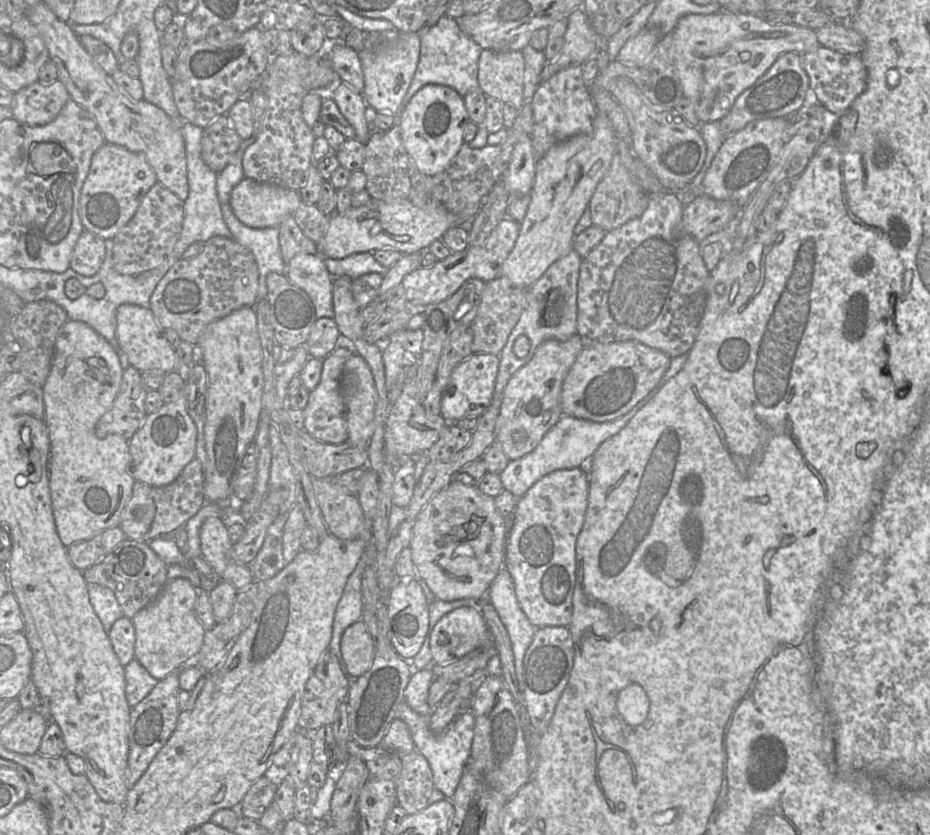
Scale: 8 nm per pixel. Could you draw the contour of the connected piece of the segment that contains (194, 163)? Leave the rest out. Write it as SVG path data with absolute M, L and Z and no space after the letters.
M174 120L183 138L187 158L188 196L184 201L184 222L169 263L174 265L182 258L184 251L196 242L206 242L213 237L230 237L230 231L223 218L217 193L217 174L210 170L202 158L203 128L188 121Z

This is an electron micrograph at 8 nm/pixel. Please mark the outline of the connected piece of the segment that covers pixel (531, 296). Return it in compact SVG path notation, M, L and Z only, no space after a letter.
M571 249L551 264L528 289L521 317L499 353L499 369L495 382L495 396L502 398L511 376L534 355L546 340L566 341L577 333L577 283L582 256Z

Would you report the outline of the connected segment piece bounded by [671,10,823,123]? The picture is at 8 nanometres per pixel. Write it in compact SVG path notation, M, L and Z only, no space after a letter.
M720 10L717 13L704 15L704 14L689 14L682 16L675 28L671 33L672 37L672 56L676 66L677 74L683 87L684 97L689 99L694 107L697 118L703 122L719 121L721 118L726 116L731 108L733 107L738 96L747 88L752 86L776 61L776 59L786 53L795 52L797 54L803 54L806 52L812 52L816 49L823 47L819 43L815 30L807 27L798 26L795 24L771 24L761 19L759 16L729 12L727 10Z

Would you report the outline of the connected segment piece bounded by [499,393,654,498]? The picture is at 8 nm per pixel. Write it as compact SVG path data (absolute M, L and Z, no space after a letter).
M654 393L640 401L627 414L611 421L594 422L582 418L563 416L549 429L539 445L530 453L509 461L499 474L503 487L517 498L522 497L537 481L547 474L561 469L585 467L599 448L610 437L617 434L630 419L649 401Z

